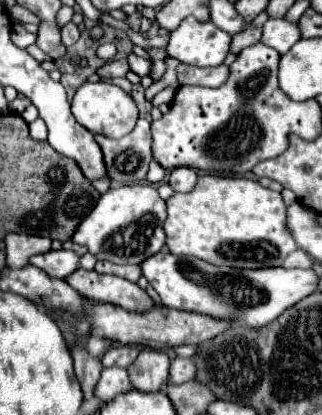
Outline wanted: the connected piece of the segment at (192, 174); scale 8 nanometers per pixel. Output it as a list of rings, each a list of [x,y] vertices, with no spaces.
[[[180,167],[180,169],[174,169],[168,177],[168,185],[176,191],[176,193],[188,193],[194,189],[196,185],[196,179],[198,179],[198,173],[194,169],[186,169],[186,167]]]

